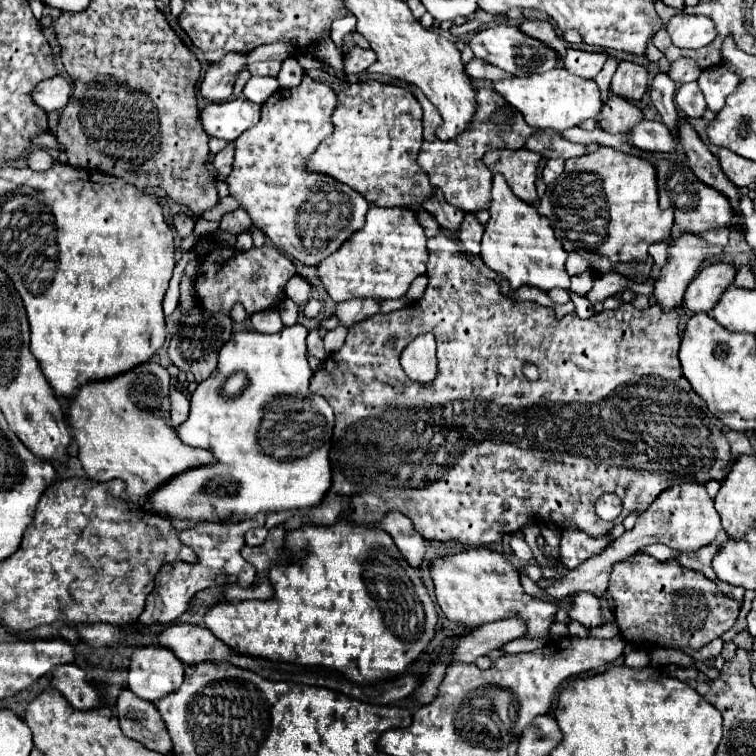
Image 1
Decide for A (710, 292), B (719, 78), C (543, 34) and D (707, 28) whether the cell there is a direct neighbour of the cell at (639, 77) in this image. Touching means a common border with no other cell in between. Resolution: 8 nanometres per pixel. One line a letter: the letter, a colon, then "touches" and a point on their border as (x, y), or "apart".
A: apart
B: apart
C: apart
D: apart

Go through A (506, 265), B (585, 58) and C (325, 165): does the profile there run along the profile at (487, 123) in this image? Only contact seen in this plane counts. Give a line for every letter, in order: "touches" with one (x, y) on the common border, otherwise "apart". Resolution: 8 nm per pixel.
A: touches (490, 191)
B: apart
C: touches (421, 143)

